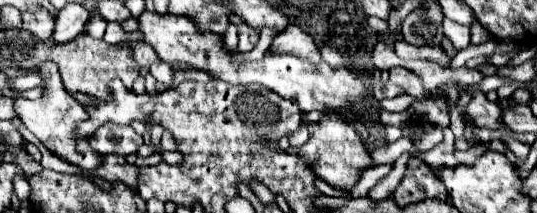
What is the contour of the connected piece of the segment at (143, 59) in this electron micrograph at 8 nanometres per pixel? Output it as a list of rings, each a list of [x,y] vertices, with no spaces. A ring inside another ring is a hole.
[[[130,42],[130,44],[134,44],[132,52],[134,52],[134,58],[140,66],[148,66],[156,60],[156,52],[148,44],[142,44],[142,42]]]

